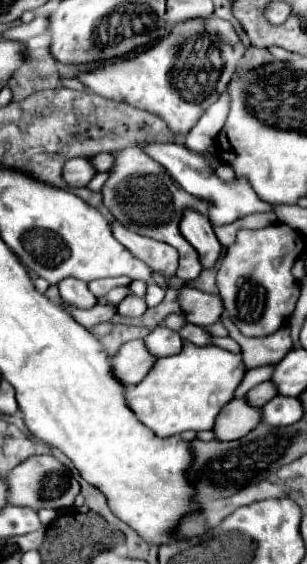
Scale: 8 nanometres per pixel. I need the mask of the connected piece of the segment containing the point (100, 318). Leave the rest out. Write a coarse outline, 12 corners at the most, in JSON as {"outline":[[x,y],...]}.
{"outline":[[66,304],[70,316],[90,332],[108,322],[114,308],[96,304],[90,310],[78,310]]}

